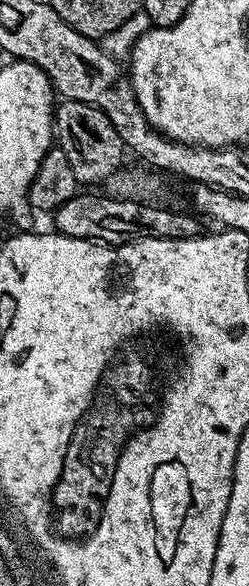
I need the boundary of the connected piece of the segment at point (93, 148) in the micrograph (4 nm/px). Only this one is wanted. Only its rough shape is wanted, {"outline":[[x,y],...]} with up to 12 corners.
{"outline":[[62,101],[55,142],[78,183],[108,183],[126,157],[99,108]]}

